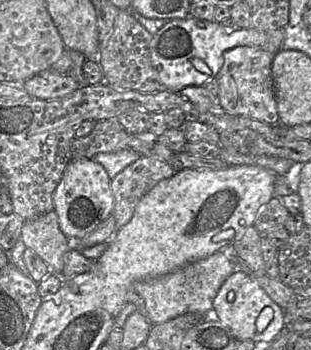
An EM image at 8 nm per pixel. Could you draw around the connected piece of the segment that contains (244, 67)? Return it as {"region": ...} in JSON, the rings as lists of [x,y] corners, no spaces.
{"region":[[[239,46],[224,52],[224,63],[216,80],[219,85],[217,103],[226,113],[267,124],[280,124],[271,73],[273,56],[260,47],[250,46]]]}

